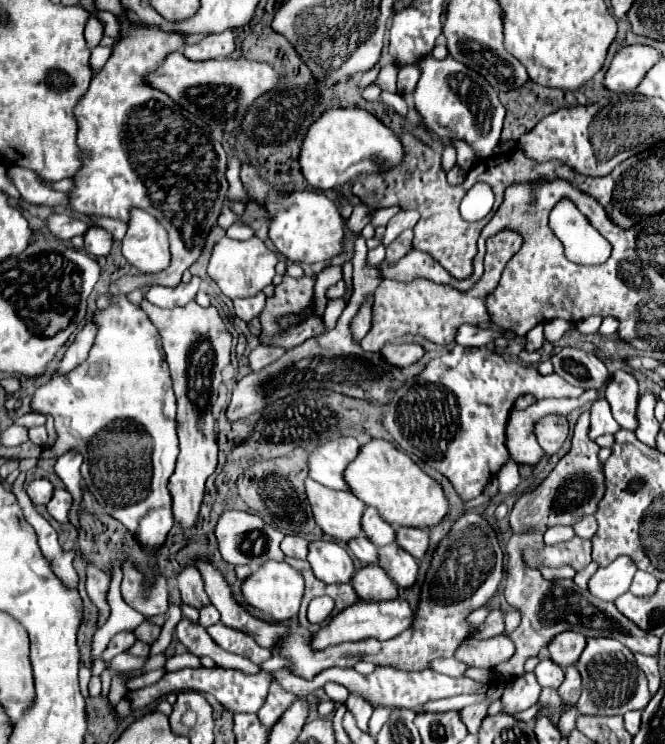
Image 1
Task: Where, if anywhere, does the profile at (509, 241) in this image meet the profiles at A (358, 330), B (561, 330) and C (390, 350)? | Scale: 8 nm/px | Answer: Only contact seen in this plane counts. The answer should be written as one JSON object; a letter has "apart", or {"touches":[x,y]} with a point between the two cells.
{"A":{"touches":[370,319]},"B":"apart","C":{"touches":[386,343]}}

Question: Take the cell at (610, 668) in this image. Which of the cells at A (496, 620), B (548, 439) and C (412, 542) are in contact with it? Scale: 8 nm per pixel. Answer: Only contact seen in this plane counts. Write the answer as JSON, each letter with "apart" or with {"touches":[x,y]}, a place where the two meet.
{"A":"apart","B":"apart","C":"apart"}

